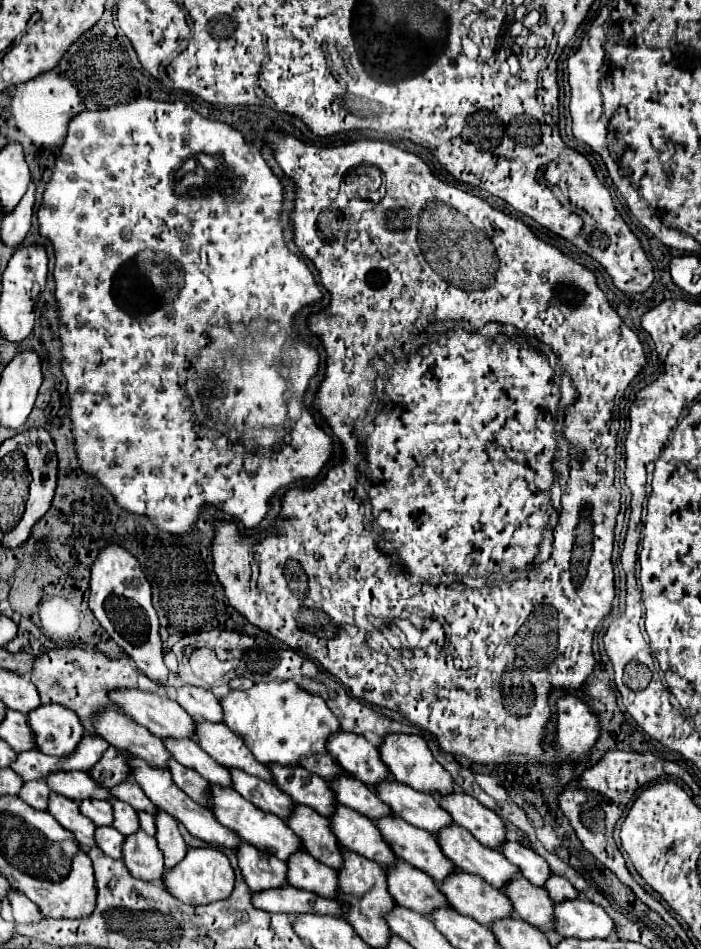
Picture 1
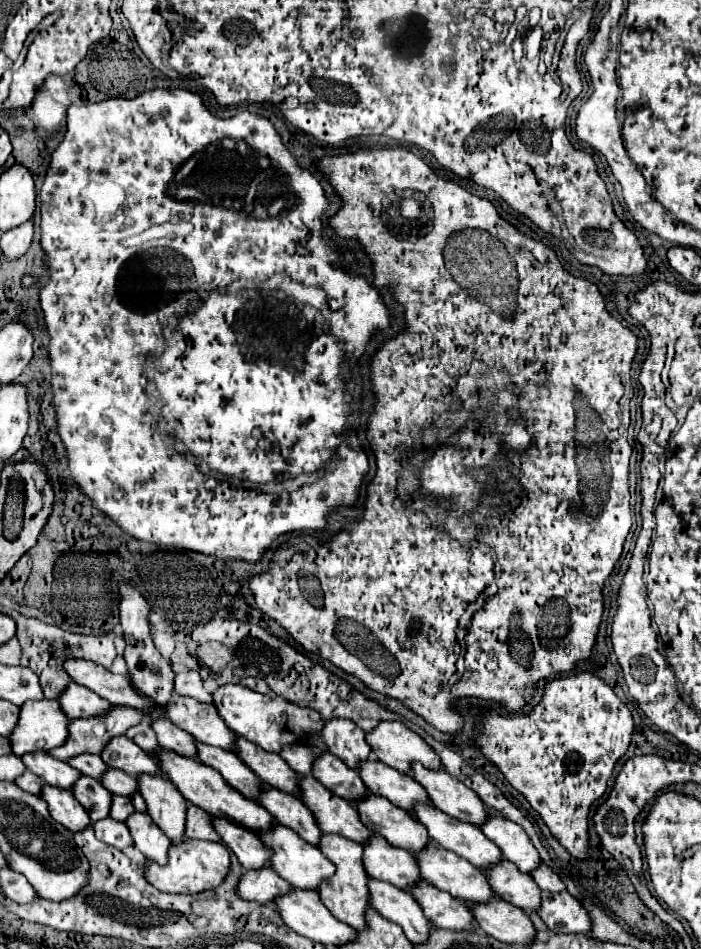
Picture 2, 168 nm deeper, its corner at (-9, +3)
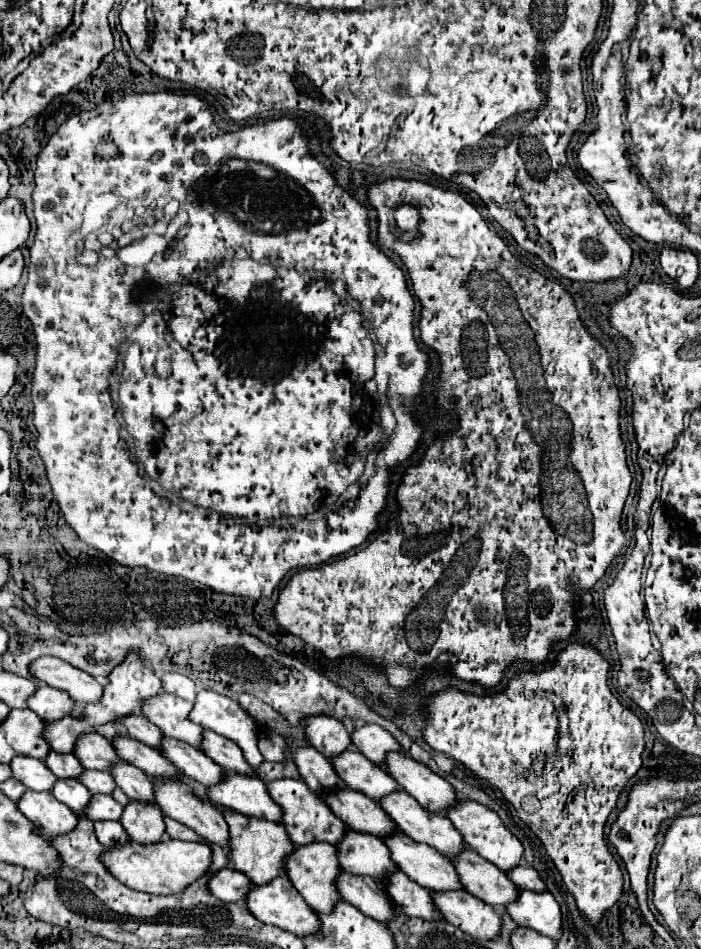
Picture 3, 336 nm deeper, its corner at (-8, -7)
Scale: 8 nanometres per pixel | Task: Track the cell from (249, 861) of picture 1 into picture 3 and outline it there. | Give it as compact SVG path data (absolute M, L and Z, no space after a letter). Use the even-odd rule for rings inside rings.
M165 781L155 785L155 799L167 817L191 827L199 837L229 849L229 825L215 805L195 795L187 783Z

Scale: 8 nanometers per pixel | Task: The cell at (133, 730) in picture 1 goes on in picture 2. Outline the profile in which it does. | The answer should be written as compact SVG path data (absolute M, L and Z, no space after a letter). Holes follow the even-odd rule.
M68 683L66 689L60 693L58 703L64 713L68 713L68 719L78 717L92 717L102 715L110 709L110 703L106 699L100 699L96 693L88 691L86 687L80 687L76 683Z

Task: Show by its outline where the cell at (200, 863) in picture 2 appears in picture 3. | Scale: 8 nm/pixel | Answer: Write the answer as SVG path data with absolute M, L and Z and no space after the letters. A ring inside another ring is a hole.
M171 839L167 843L161 841L159 845L147 847L129 841L127 845L115 845L111 851L105 851L103 863L119 881L131 889L151 895L179 895L209 871L211 847L207 843L187 843L179 839Z

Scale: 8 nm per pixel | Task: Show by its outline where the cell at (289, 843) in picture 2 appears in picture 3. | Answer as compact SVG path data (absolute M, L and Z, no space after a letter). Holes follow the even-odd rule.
M235 811L225 813L225 821L229 823L229 829L231 829L229 861L237 871L247 873L255 885L267 885L275 877L285 875L287 857L295 851L295 845L287 837L287 831L283 829L283 825L255 819L255 817L245 817L245 815L235 813Z

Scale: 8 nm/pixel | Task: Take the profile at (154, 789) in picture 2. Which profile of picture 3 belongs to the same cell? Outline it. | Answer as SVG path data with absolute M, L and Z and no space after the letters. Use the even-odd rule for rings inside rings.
M121 761L119 765L115 765L111 773L119 789L123 789L123 793L131 801L139 801L147 805L155 803L155 783L141 769L135 769L135 765Z

